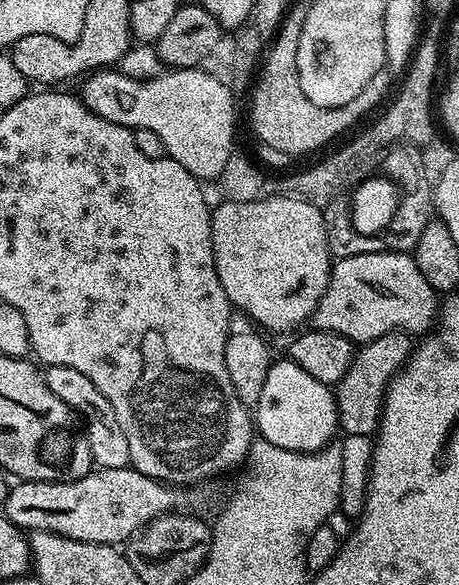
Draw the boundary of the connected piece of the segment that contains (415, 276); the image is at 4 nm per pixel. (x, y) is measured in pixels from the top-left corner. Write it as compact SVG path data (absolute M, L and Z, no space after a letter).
M381 250L340 258L331 265L328 288L324 288L320 304L316 304L312 326L336 332L352 343L365 344L393 330L411 336L425 335L439 313L439 295L424 280L413 257L406 252Z

